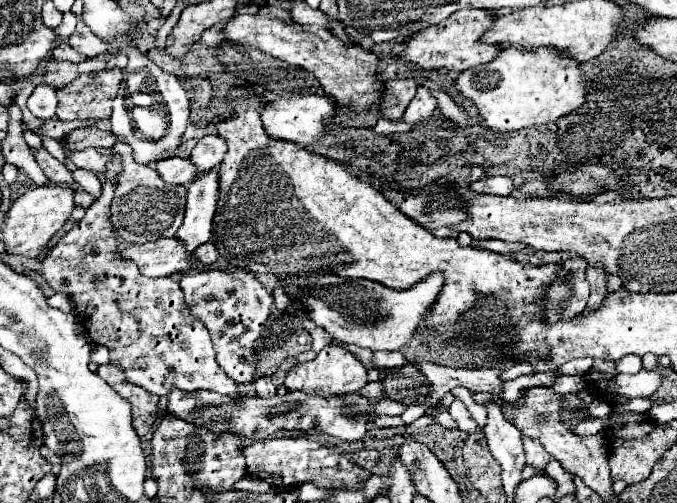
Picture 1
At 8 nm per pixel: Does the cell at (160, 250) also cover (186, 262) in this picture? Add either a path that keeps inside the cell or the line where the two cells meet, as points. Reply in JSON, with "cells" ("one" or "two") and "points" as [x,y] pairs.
{"cells":"one","points":[[180,265]]}

